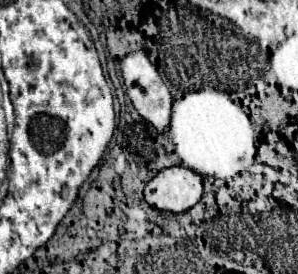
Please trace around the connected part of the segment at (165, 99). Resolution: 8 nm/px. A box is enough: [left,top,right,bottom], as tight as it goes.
[122,51,172,135]

